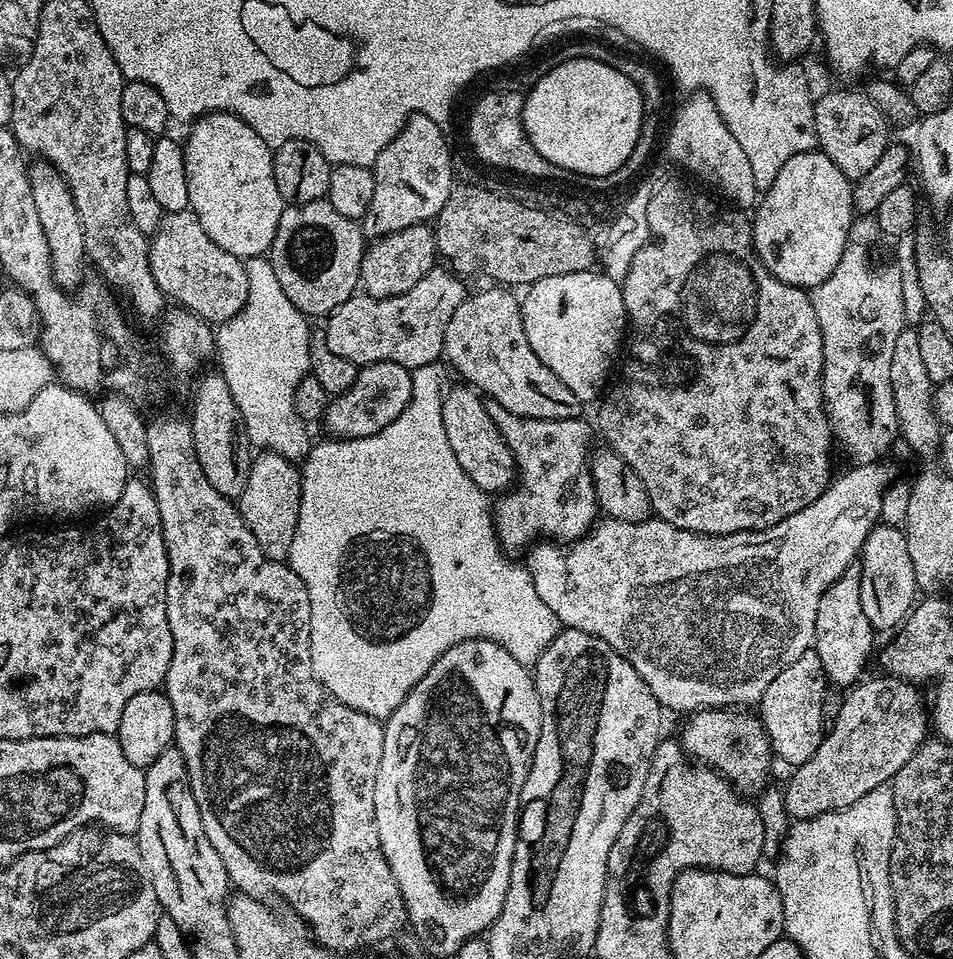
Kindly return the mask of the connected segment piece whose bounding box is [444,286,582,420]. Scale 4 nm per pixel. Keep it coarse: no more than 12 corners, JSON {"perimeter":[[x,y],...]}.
{"perimeter":[[515,291],[465,295],[444,356],[510,414],[575,420],[582,401],[530,350]]}

